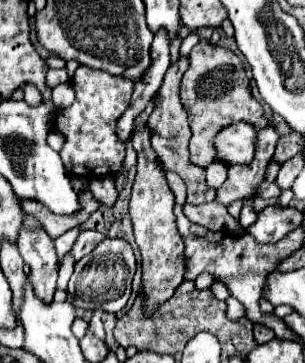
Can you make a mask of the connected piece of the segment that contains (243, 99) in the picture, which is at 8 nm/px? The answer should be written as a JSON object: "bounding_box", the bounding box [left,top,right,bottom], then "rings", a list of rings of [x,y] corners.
{"bounding_box":[180,40,268,168],"rings":[[[200,40],[188,54],[190,66],[182,76],[180,100],[188,112],[188,122],[192,130],[190,138],[190,162],[206,168],[216,158],[214,138],[220,130],[234,122],[252,122],[258,130],[268,124],[262,104],[250,92],[250,80],[244,72],[240,58],[226,46],[214,46]]]}

